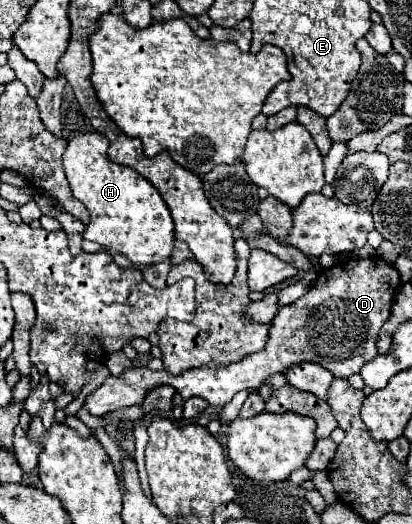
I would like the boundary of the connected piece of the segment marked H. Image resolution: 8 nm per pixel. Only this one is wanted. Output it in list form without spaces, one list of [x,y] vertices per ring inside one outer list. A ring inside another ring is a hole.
[[[86,132],[86,134],[74,136],[68,142],[68,148],[64,152],[64,172],[66,172],[66,178],[70,182],[72,194],[90,212],[90,224],[86,226],[84,238],[98,242],[102,248],[108,248],[108,250],[114,250],[114,252],[128,256],[136,266],[148,266],[148,264],[156,264],[156,262],[170,258],[176,236],[174,236],[172,216],[170,216],[168,208],[164,206],[162,196],[136,170],[110,162],[108,156],[106,156],[106,150],[108,150],[108,138],[104,138],[98,132]]]

